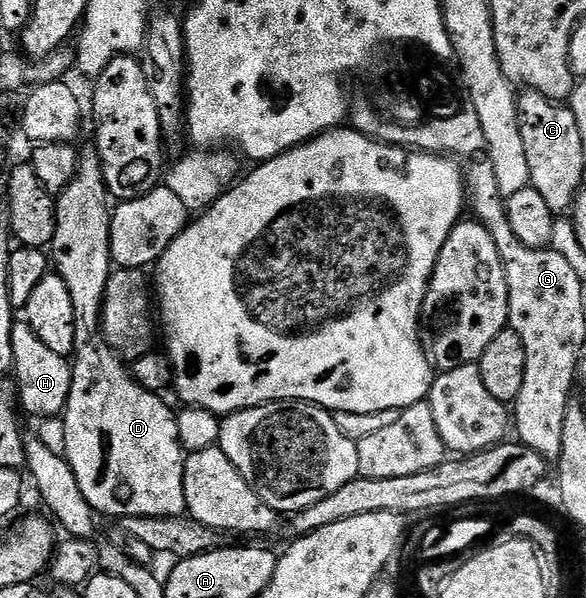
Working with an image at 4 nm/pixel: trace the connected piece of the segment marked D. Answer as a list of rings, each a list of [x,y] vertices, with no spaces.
[[[87,144],[79,150],[79,161],[73,180],[55,198],[57,232],[49,247],[49,262],[54,273],[65,280],[69,296],[73,299],[73,316],[77,320],[77,340],[71,362],[73,384],[67,408],[61,415],[65,455],[85,500],[89,500],[96,515],[108,514],[111,518],[181,518],[187,514],[183,463],[185,451],[177,436],[176,411],[162,402],[160,395],[142,387],[135,379],[128,363],[116,354],[115,349],[103,338],[101,319],[103,297],[107,281],[113,273],[110,254],[110,224],[113,206],[109,201],[107,186],[103,182],[103,169],[94,145]]]

